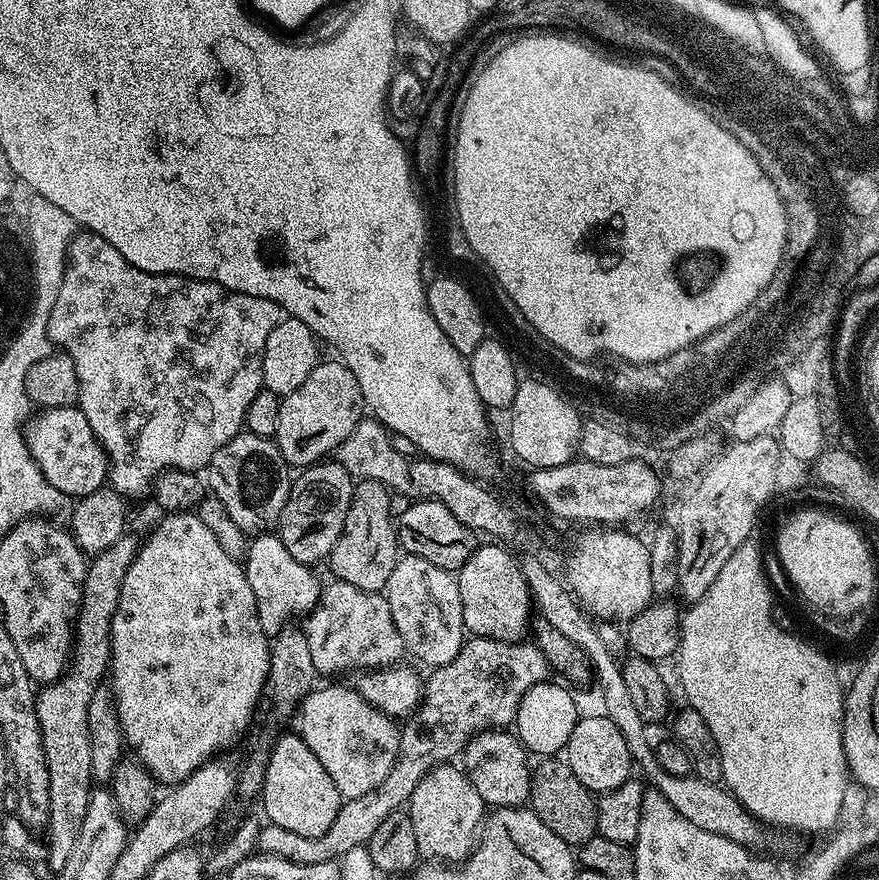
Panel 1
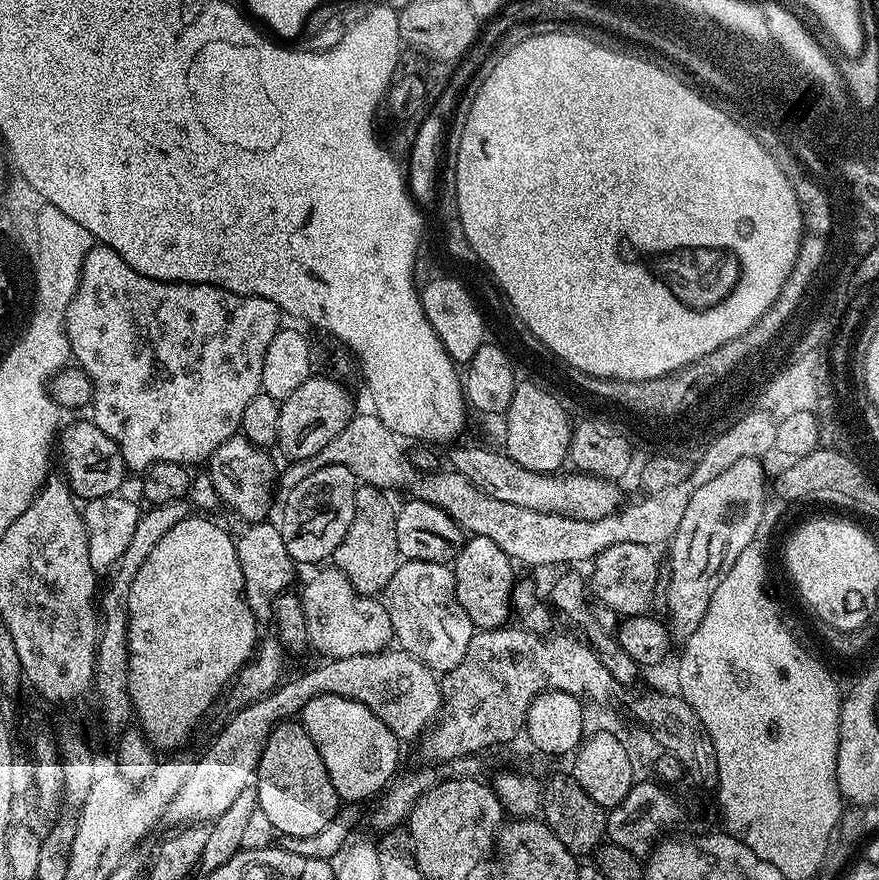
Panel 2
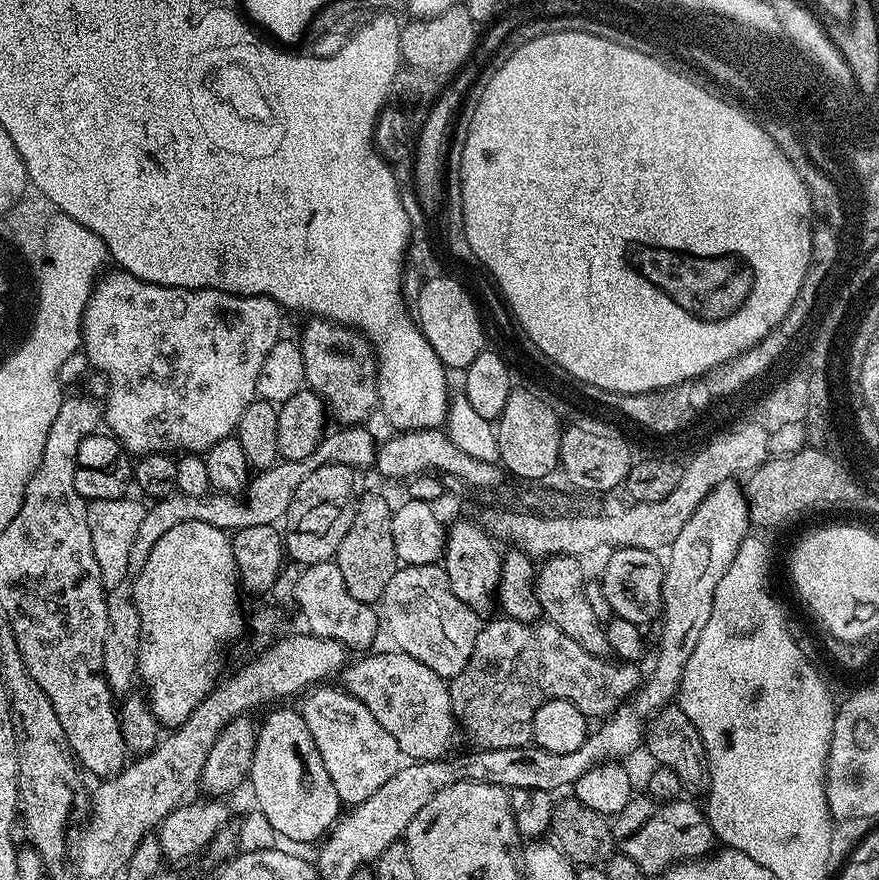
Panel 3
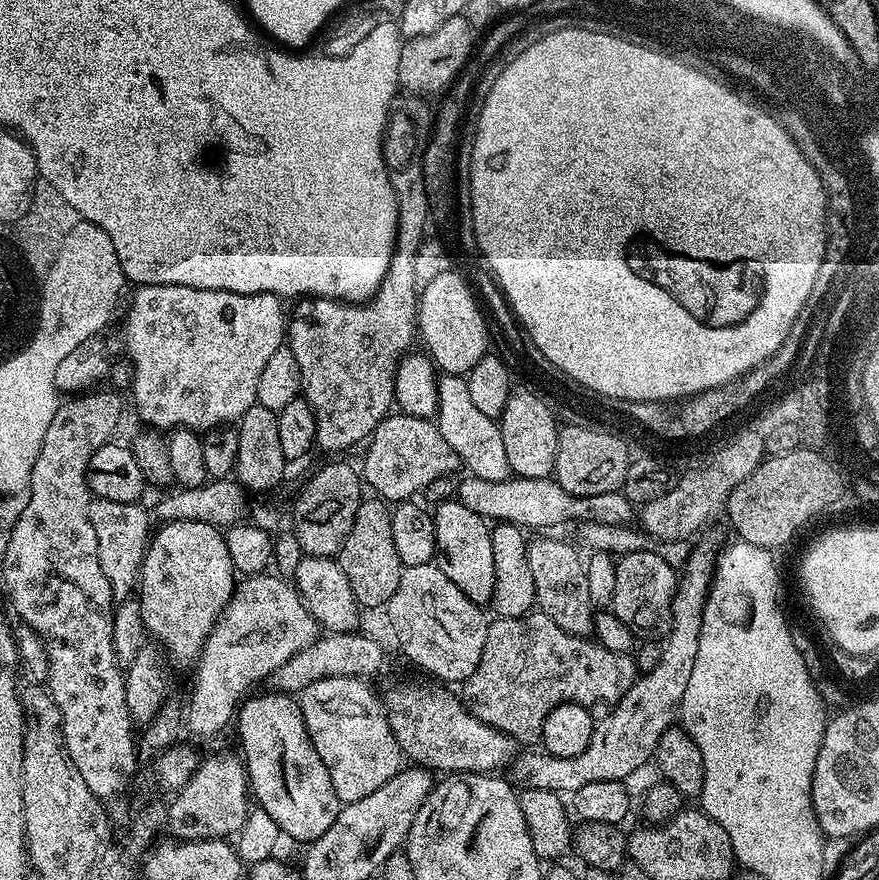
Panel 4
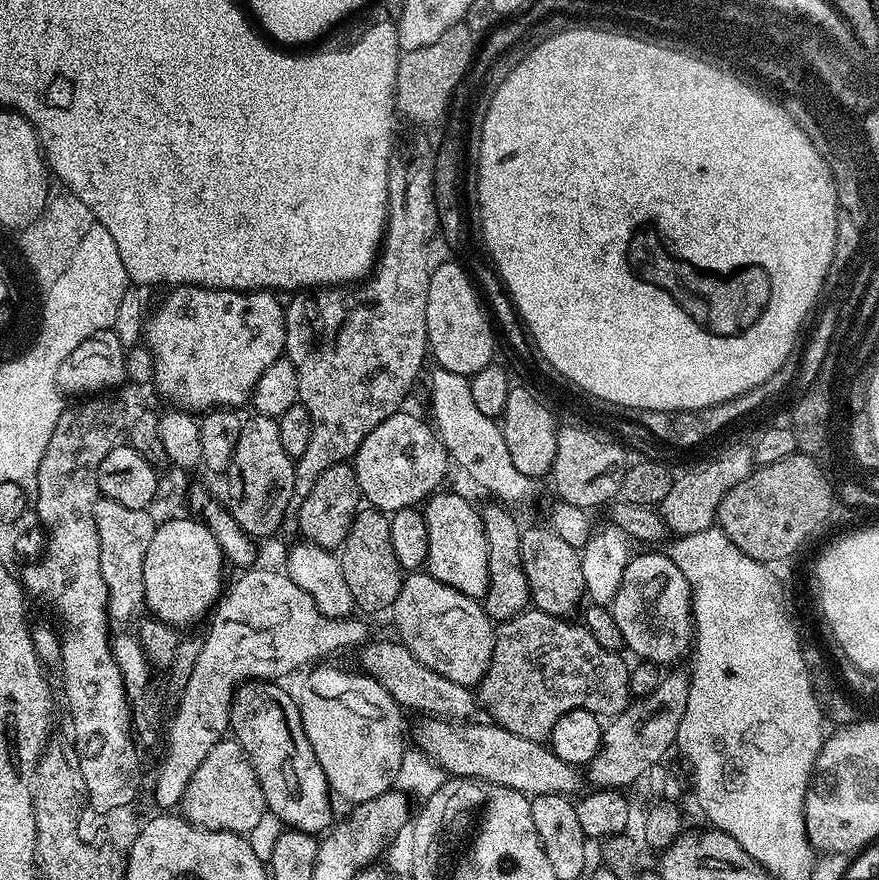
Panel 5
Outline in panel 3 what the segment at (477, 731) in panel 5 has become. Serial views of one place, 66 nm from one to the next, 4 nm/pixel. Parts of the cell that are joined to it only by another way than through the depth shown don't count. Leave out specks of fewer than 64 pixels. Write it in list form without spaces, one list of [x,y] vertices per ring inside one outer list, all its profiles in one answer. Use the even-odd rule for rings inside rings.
[[[399,650],[391,651],[373,651],[361,655],[364,656],[361,660],[353,659],[340,673],[339,683],[345,692],[358,698],[358,702],[378,718],[378,723],[389,732],[390,738],[398,742],[401,757],[412,762],[445,759],[456,744],[456,732],[458,736],[449,681],[434,674],[434,670],[418,662],[418,658]]]

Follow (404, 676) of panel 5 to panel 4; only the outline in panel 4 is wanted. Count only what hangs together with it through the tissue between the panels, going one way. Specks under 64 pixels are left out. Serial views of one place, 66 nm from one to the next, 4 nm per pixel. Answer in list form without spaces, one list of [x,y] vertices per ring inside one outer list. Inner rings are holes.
[[[330,632],[321,635],[310,646],[306,646],[294,658],[290,658],[278,670],[274,670],[270,677],[271,687],[277,692],[299,694],[306,686],[318,682],[322,678],[338,678],[339,676],[359,676],[361,678],[372,678],[368,676],[380,676],[388,668],[388,656],[384,648],[372,636],[360,636],[356,632]]]

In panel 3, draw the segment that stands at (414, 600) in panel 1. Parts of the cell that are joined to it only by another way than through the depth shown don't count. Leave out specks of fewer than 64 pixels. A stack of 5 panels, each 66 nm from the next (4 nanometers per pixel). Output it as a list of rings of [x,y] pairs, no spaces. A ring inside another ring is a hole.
[[[440,564],[397,567],[382,597],[382,620],[388,623],[388,632],[396,639],[395,647],[401,652],[418,658],[434,674],[451,678],[468,667],[474,642],[482,627],[481,617],[454,590],[450,590],[442,575]]]

